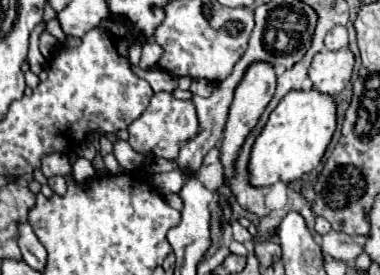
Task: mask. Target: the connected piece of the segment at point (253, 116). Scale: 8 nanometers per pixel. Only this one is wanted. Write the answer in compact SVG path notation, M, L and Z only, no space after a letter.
M254 62L246 68L244 78L240 80L236 94L234 94L234 102L230 106L230 114L228 114L228 122L226 122L226 130L224 130L224 138L222 138L222 166L224 166L224 178L228 180L228 174L232 174L232 162L236 160L236 150L240 150L240 146L244 144L244 138L248 136L248 132L256 126L258 118L262 116L264 108L268 106L272 94L276 90L276 72L274 66L268 62Z

